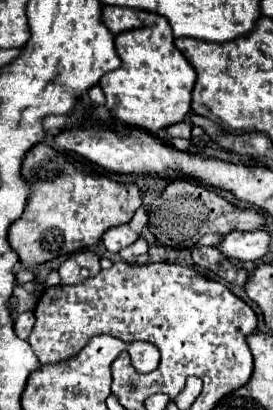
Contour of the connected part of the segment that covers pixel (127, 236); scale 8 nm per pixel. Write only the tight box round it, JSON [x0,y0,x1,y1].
[102,224,140,254]

